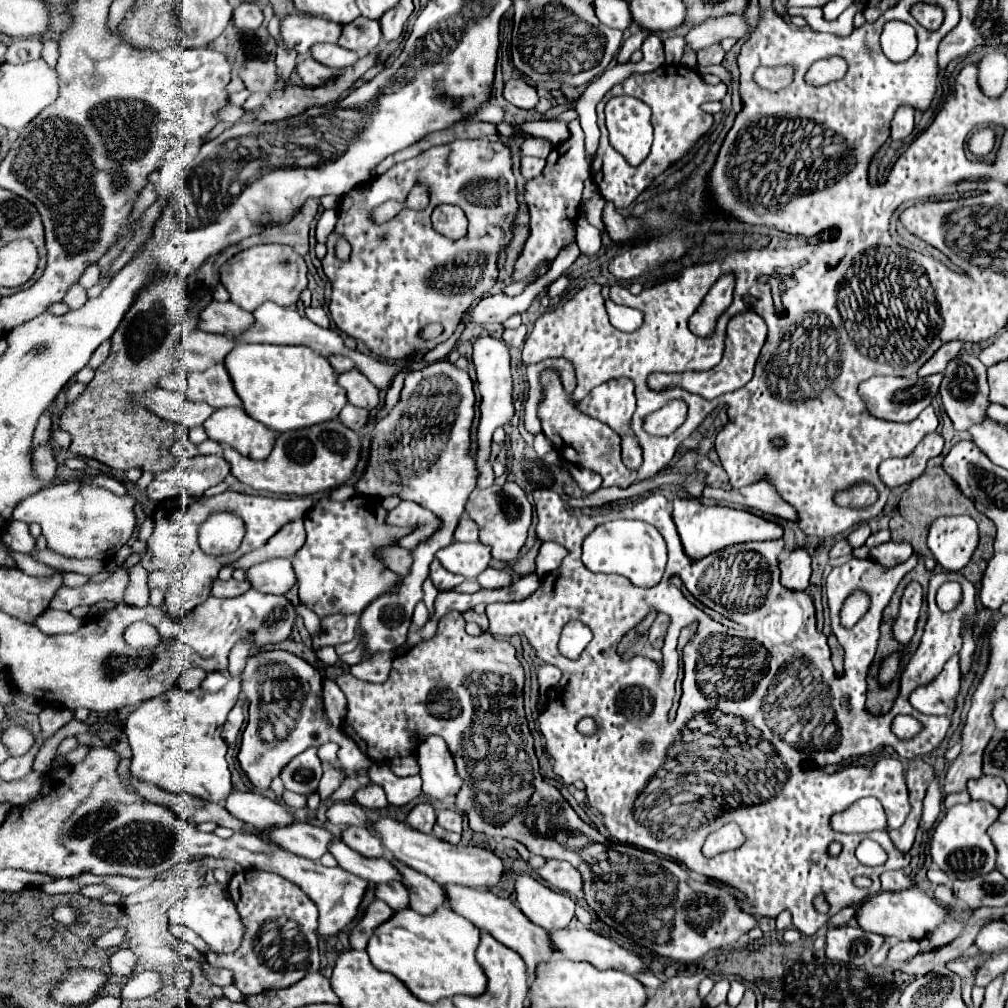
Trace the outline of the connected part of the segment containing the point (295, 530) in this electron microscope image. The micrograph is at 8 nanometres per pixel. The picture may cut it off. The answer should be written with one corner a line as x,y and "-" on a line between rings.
303,519
289,521
289,525
283,525
279,529
279,533
273,539
269,539
261,549
239,557
237,561
229,563
229,567
231,569
249,569
251,565
261,563
261,561
271,559
271,557
293,557
295,551
301,549
303,543
305,543

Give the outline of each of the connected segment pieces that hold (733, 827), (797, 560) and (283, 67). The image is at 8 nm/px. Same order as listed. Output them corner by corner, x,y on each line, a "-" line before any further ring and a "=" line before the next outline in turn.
727,823
727,825
723,825
717,831
713,831
707,837
707,841
705,841
701,851
703,851
705,857
715,857
715,855
719,855
723,851
737,849
743,841
745,841
745,837
743,837
739,825
737,823
=
795,547
789,551
789,555
779,561
781,569
781,583
787,589
803,591
809,587
809,577
811,577
811,555
805,547
=
277,47
275,67
277,67
277,77
279,77
279,81
287,81
287,79
289,79
289,75
291,75
293,69
295,69
295,59
297,59
295,53
291,53
291,51
287,53
285,49

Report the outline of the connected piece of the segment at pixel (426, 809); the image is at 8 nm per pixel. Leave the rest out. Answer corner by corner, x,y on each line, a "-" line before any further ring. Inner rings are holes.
419,803
409,811
405,823
421,833
431,833
435,825
435,809
429,803

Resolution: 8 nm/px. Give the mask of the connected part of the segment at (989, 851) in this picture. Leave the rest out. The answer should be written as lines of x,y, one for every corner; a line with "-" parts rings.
969,801
965,805
953,805
945,817
933,829
929,841
931,861
947,873
949,879
973,879
989,873
995,867
997,851
987,835
987,827
997,819
999,811
985,801

